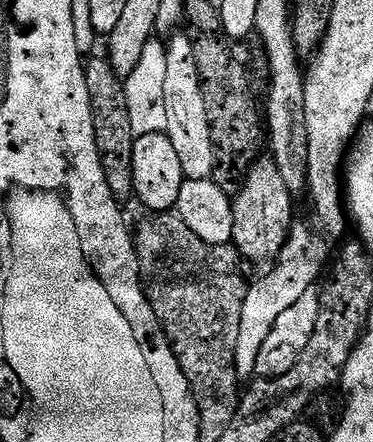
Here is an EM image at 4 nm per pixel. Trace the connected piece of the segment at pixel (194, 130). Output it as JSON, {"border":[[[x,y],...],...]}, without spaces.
{"border":[[[173,34],[164,48],[166,55],[166,129],[164,134],[170,137],[174,150],[178,152],[178,161],[182,165],[185,179],[212,179],[217,170],[216,154],[212,148],[212,130],[210,119],[206,117],[206,101],[202,101],[202,81],[198,77],[198,65],[194,65],[194,49],[185,34]]]}

